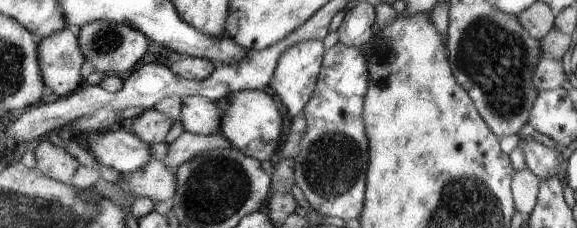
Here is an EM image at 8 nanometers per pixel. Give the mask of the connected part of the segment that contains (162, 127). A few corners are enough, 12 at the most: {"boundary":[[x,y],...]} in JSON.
{"boundary":[[153,108],[133,117],[129,130],[151,146],[175,121]]}

